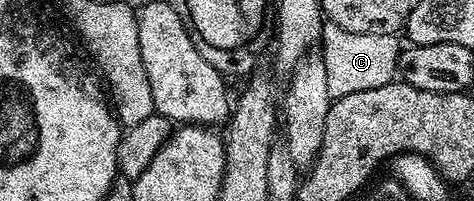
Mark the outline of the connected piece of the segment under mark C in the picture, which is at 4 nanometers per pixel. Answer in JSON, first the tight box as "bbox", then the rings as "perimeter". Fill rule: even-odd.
{"bbox":[320,21,401,99],"perimeter":[[[326,21],[321,37],[320,56],[325,62],[326,86],[332,99],[345,94],[357,93],[363,89],[392,83],[398,75],[401,43],[394,33],[389,35],[369,34],[345,30],[336,23]]]}

